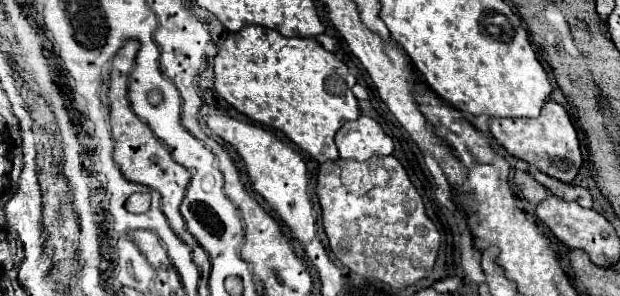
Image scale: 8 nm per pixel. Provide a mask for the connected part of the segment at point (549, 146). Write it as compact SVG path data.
M552 100L544 104L538 118L524 118L524 120L492 118L490 132L512 156L536 166L540 172L564 184L570 184L582 166L582 154L580 154L580 142L578 142L576 128L572 126L568 112Z

